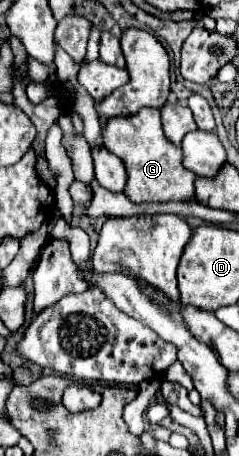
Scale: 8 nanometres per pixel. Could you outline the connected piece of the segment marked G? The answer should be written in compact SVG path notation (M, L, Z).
M141 108L133 116L117 116L109 118L107 126L103 128L103 142L109 152L119 156L127 170L127 186L125 194L131 202L167 202L167 200L187 200L195 194L195 174L181 166L181 148L173 146L165 138L159 110Z

